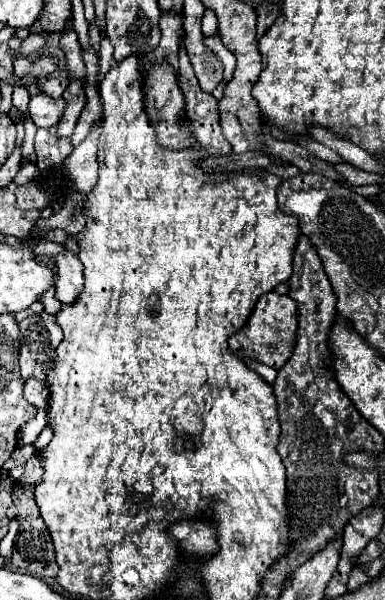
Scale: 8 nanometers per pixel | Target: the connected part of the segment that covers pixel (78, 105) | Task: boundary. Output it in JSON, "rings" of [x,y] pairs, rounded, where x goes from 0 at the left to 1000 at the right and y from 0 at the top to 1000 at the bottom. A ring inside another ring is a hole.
{"rings":[[[187,132],[182,135],[182,145],[166,152],[166,168],[171,168],[171,178],[166,178],[166,188],[156,195],[156,205],[151,205],[151,228],[182,228],[187,218],[192,218],[192,208],[218,182],[218,172],[223,172],[223,158],[218,158],[218,135],[197,135]]]}

